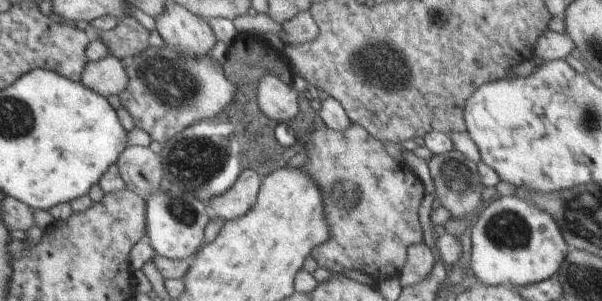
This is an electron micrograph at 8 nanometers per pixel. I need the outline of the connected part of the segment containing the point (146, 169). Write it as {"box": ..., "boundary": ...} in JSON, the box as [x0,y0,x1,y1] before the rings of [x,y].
{"box":[116,147,164,199],"boundary":[[[127,147],[116,164],[126,188],[136,195],[148,199],[160,190],[160,182],[164,177],[161,156],[149,147]]]}

